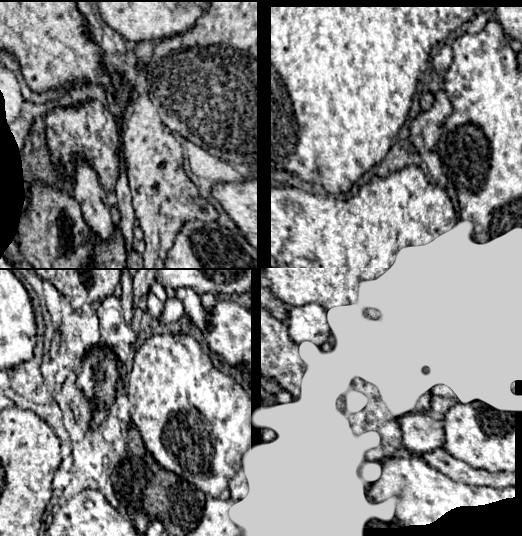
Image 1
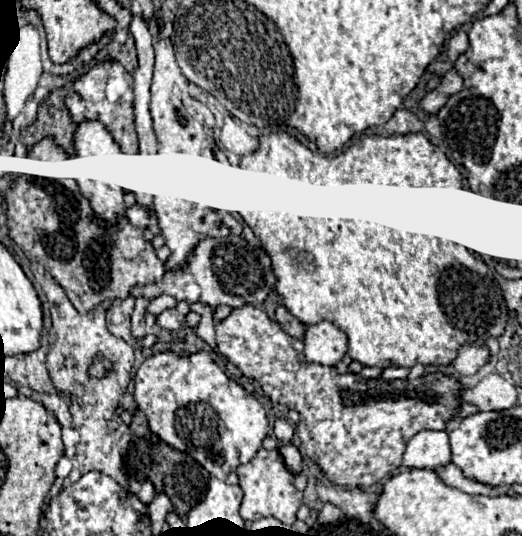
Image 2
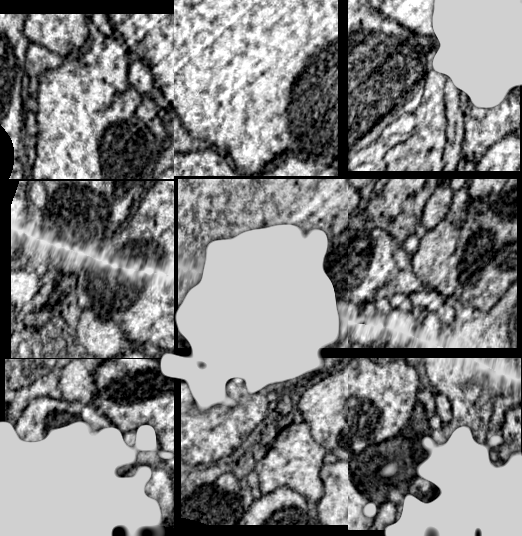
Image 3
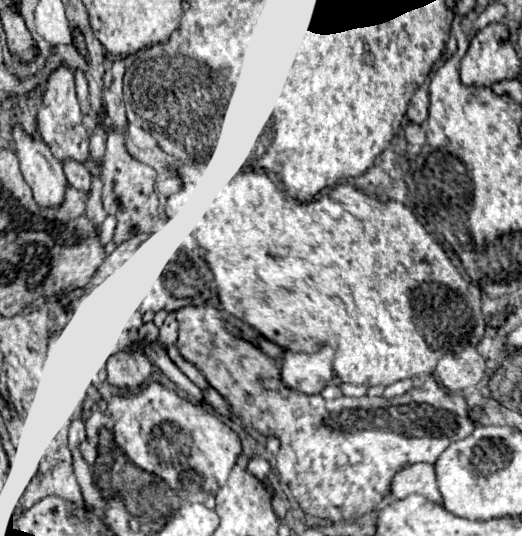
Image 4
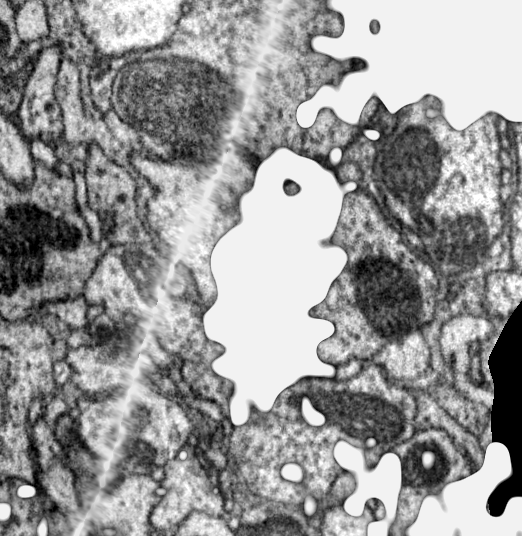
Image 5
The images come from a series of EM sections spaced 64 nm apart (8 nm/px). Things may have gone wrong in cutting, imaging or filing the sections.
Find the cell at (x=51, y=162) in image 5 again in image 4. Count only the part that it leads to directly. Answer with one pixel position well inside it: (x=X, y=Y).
(x=78, y=176)

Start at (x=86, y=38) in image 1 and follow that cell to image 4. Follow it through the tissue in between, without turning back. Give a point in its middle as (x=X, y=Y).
(x=22, y=47)

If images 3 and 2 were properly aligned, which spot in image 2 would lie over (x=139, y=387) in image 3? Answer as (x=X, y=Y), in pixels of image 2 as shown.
(x=431, y=397)

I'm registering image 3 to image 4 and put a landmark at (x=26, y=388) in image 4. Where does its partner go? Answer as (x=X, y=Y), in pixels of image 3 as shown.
(x=456, y=379)

